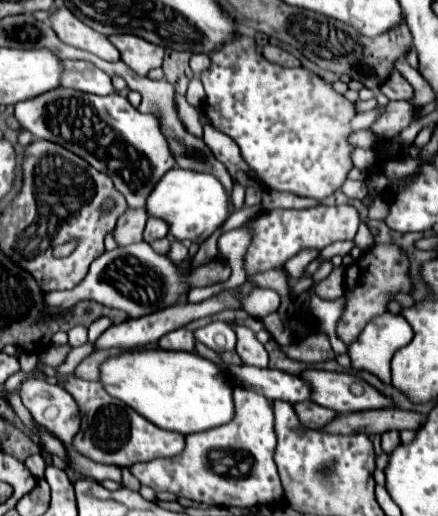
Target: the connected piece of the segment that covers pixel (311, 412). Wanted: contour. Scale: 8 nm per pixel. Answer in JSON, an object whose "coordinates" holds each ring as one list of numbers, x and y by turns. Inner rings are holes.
{"coordinates":[[304,401,304,405,292,405,296,411,296,417,300,417,302,425,308,429,320,429,324,427,330,419,336,417,336,411,320,407,312,401]]}

